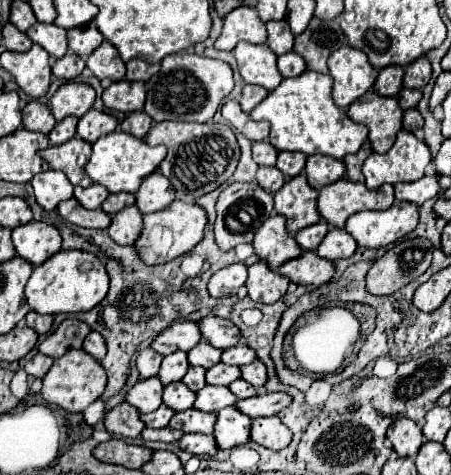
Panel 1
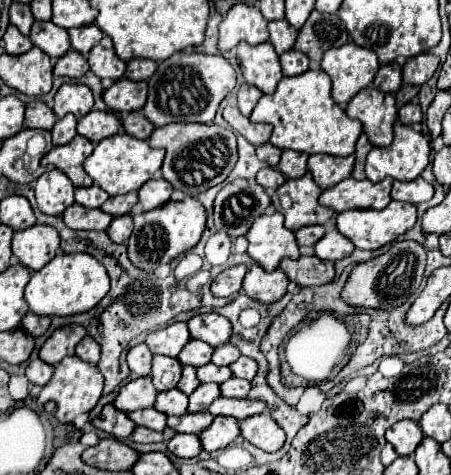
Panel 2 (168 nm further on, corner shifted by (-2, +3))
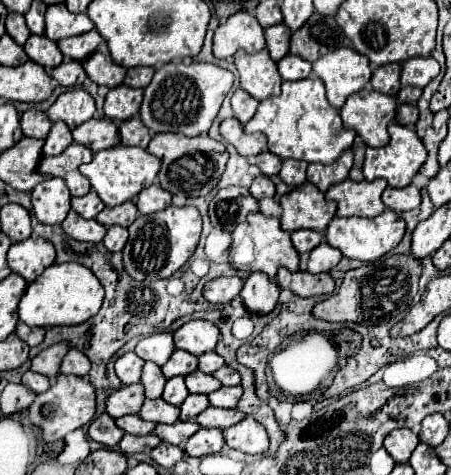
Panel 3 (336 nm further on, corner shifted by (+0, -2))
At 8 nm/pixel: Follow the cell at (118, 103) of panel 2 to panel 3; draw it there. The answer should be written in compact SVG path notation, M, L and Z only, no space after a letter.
M119 85L107 93L103 109L105 109L105 115L109 119L125 121L125 119L131 119L133 115L139 113L141 101L143 101L143 89Z

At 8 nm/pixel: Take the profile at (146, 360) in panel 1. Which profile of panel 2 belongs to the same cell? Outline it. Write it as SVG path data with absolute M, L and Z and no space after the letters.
M137 344L129 350L127 354L127 362L129 362L129 368L131 368L131 374L133 376L147 376L151 372L151 350L145 346L145 344Z

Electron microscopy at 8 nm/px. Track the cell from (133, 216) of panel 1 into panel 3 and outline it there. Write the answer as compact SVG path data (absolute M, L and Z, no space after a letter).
M109 227L107 235L103 239L103 245L107 247L107 251L121 251L127 243L127 229L125 227Z

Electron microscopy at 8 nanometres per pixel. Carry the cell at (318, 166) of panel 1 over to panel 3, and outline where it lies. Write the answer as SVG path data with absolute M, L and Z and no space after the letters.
M345 151L345 155L341 155L341 159L337 159L337 163L331 165L311 163L307 169L307 181L317 185L319 191L325 193L331 185L347 179L351 165L353 165L353 151Z

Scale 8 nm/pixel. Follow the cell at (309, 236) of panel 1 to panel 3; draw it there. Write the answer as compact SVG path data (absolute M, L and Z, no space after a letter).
M301 229L301 231L293 231L293 233L291 233L293 247L295 247L299 253L309 253L311 249L315 249L315 247L321 243L321 239L323 239L321 233L309 231L309 229Z

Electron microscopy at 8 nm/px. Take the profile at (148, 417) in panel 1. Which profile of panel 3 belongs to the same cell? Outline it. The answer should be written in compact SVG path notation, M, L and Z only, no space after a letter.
M125 415L125 417L115 419L115 423L119 429L123 429L125 433L131 433L131 435L149 435L153 431L153 427L157 425L151 421L143 421L139 415Z

